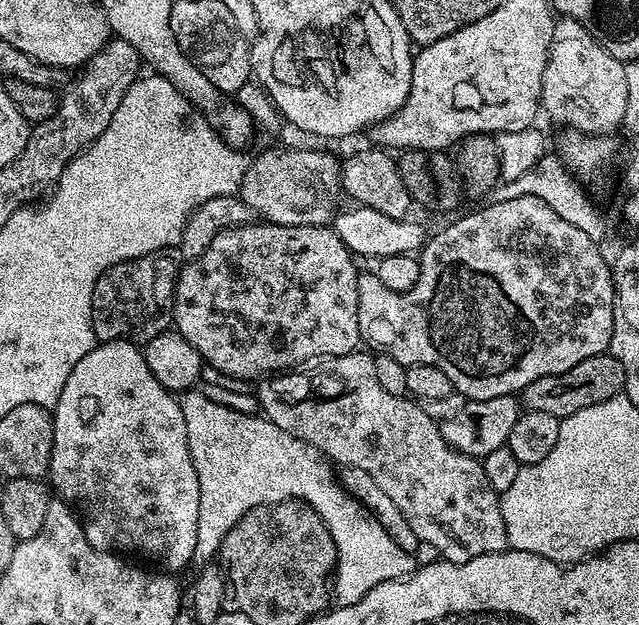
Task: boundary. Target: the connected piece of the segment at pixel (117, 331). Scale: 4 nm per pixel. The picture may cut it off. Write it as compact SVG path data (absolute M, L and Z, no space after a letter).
M169 249L152 251L137 259L129 259L126 263L104 268L103 273L97 276L91 297L94 336L101 341L146 341L166 330L173 310L178 270L178 256Z

